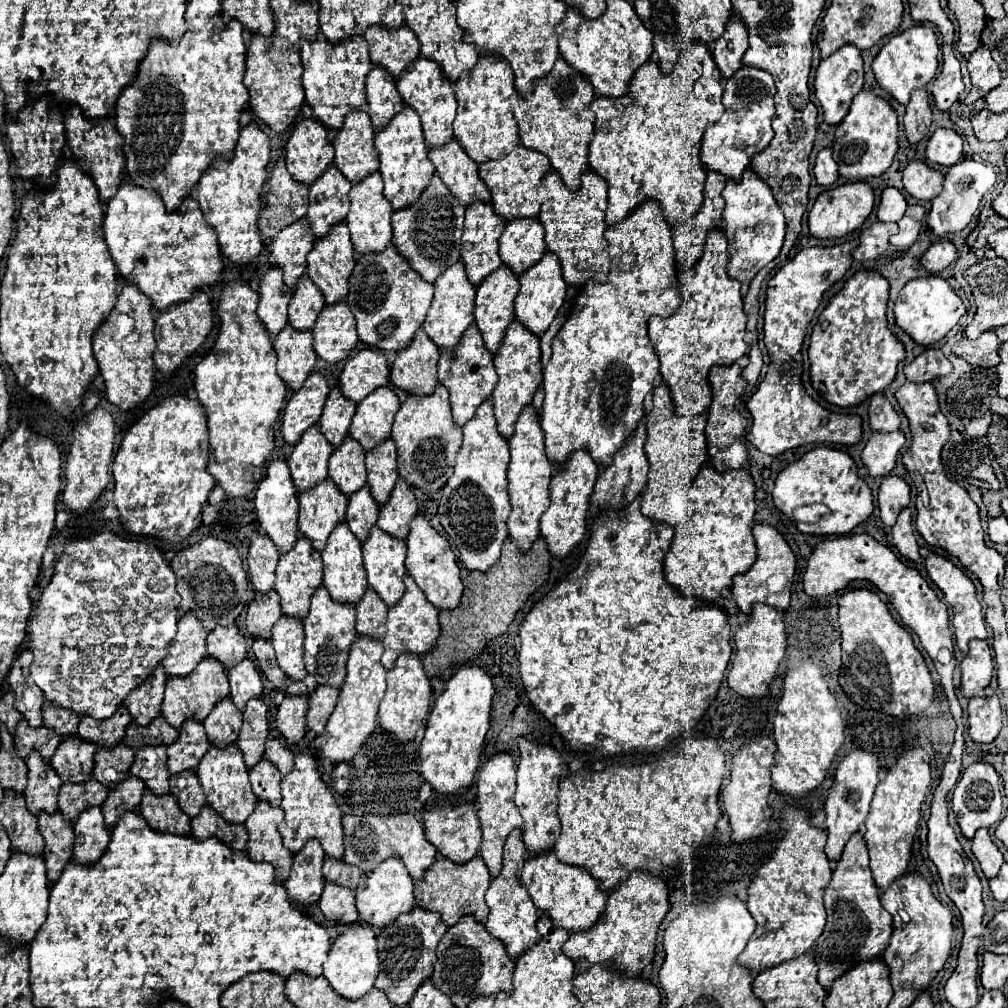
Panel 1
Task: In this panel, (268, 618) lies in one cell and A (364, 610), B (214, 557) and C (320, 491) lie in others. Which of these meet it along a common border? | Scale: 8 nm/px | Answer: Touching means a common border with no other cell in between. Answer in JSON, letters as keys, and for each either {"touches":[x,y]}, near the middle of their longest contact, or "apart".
{"A":"apart","B":{"touches":[247,604]},"C":"apart"}

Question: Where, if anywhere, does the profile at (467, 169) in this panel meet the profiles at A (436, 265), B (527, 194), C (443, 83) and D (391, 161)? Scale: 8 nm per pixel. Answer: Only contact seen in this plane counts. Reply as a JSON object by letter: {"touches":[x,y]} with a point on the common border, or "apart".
{"A":{"touches":[449,189]},"B":{"touches":[484,182]},"C":{"touches":[442,144]},"D":{"touches":[430,160]}}

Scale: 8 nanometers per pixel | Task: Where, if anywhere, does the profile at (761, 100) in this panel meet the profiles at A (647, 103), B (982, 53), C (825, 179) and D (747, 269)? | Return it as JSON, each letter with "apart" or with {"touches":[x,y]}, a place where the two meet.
{"A":{"touches":[711,123]},"B":"apart","C":"apart","D":{"touches":[740,176]}}

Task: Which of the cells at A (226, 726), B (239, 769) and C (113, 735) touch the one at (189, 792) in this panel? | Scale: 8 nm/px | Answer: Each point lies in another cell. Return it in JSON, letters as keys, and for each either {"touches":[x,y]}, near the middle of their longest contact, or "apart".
{"A":"apart","B":{"touches":[200,786]},"C":"apart"}

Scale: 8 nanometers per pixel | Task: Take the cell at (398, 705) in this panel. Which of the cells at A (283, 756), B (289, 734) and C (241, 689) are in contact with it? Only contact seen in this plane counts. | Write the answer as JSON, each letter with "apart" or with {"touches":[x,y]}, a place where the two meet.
{"A":"apart","B":"apart","C":"apart"}

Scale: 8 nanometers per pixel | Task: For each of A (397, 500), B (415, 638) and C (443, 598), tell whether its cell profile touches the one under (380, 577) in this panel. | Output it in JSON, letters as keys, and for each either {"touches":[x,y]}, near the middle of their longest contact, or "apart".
{"A":{"touches":[389,533]},"B":{"touches":[404,590]},"C":{"touches":[405,555]}}

